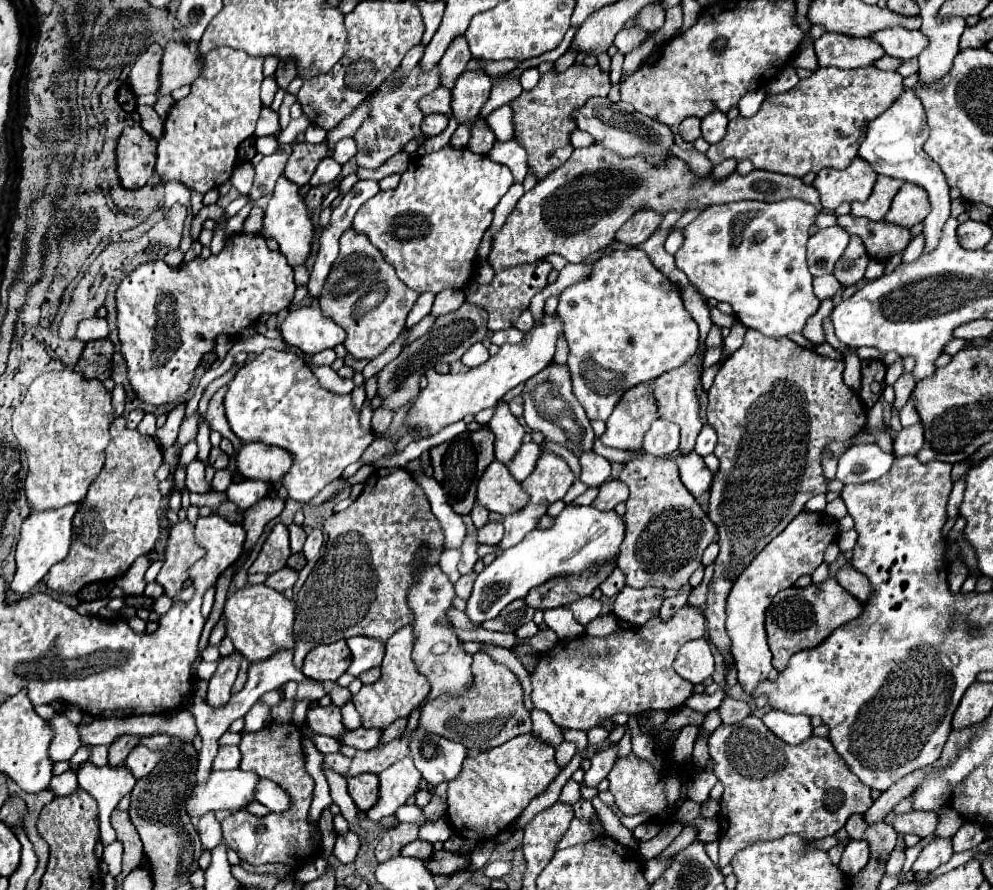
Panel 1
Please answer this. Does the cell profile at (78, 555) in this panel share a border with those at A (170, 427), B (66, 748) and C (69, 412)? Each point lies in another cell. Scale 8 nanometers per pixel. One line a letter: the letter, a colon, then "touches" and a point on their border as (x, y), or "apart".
A: touches (159, 442)
B: apart
C: touches (105, 459)

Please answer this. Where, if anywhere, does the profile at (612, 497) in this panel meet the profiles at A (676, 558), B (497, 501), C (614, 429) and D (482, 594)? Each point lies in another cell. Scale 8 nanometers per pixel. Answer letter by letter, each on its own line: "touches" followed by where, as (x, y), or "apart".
A: touches (627, 487)
B: apart
C: apart
D: touches (601, 509)

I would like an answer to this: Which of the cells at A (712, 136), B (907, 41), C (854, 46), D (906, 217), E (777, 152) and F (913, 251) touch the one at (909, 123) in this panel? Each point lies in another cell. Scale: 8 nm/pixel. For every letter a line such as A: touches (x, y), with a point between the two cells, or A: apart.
A: apart
B: apart
C: apart
D: touches (927, 197)
E: touches (874, 119)
F: touches (924, 240)

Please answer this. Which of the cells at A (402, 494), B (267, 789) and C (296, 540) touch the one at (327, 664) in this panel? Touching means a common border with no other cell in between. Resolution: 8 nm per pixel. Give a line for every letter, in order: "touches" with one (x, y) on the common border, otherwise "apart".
A: touches (320, 645)
B: apart
C: apart

